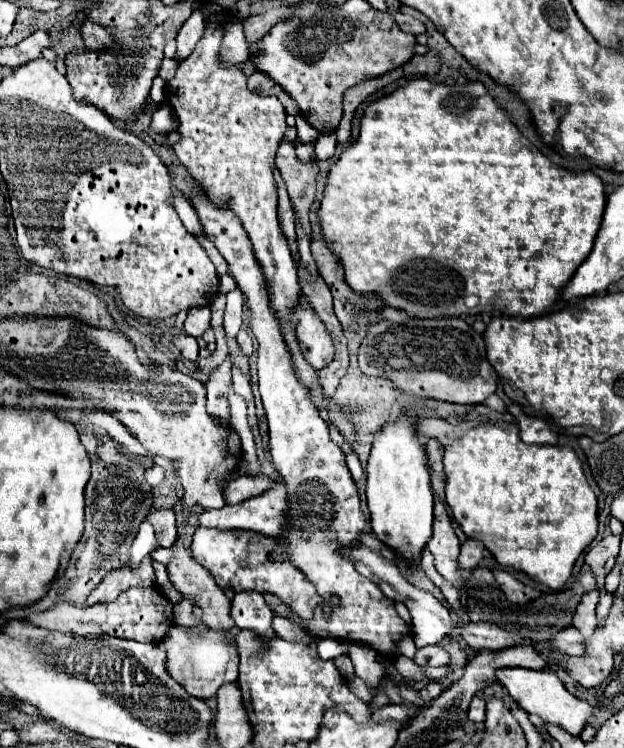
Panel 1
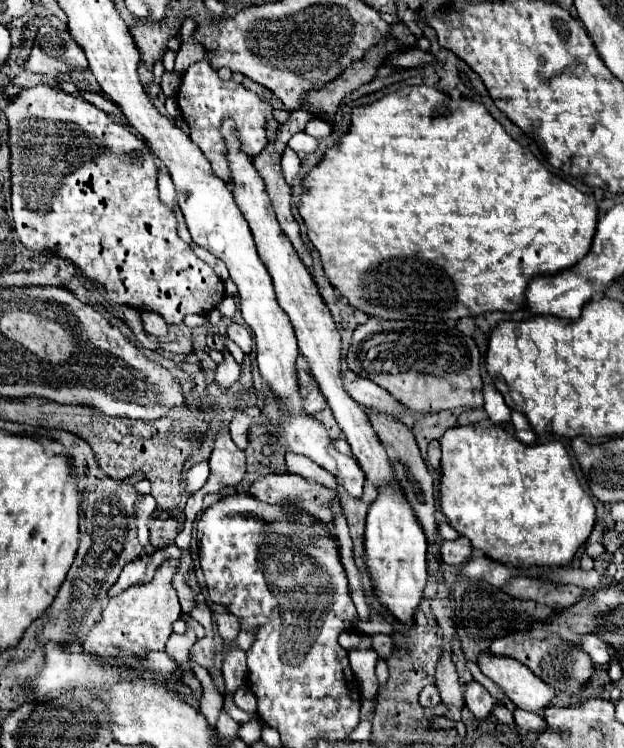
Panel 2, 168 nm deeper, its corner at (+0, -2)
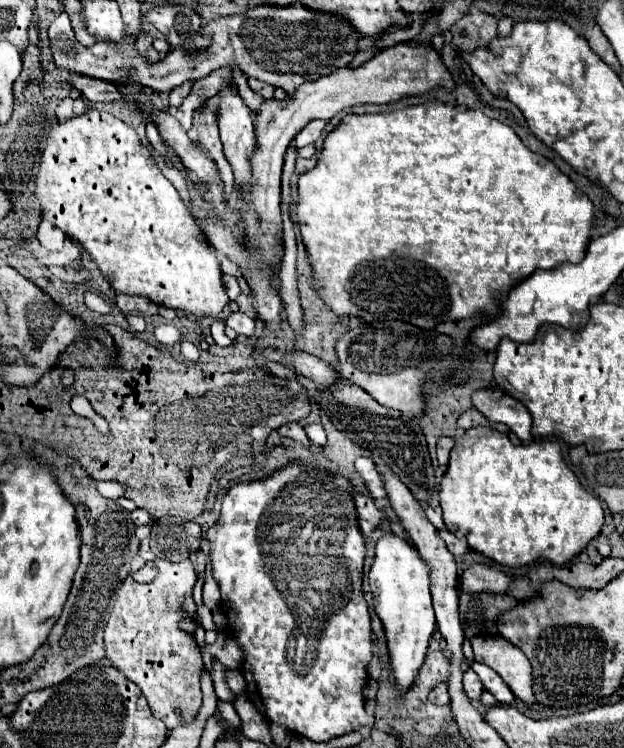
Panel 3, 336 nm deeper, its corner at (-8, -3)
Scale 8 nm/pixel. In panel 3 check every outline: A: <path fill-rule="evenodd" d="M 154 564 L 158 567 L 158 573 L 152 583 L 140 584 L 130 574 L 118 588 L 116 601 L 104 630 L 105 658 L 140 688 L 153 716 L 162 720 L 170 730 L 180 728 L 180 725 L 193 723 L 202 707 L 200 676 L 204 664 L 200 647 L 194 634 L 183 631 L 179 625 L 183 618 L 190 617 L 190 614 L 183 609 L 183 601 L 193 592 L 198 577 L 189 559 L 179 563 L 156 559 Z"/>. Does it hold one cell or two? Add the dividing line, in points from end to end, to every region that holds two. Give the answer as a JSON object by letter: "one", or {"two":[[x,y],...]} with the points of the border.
{"A":"one"}

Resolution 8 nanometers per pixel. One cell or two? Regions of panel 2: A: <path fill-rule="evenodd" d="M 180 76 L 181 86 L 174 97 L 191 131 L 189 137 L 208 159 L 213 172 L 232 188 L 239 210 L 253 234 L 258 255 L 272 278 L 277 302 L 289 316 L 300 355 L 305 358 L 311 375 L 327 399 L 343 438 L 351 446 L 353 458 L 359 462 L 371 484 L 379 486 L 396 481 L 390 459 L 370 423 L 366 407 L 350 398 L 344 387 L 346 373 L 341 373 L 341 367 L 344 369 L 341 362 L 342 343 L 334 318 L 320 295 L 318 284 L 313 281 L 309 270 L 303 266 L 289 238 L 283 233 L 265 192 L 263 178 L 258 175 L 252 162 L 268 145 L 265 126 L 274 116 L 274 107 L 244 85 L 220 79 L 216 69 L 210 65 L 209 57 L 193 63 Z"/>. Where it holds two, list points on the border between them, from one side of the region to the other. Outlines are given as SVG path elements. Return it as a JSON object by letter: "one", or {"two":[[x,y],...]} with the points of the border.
{"A":{"two":[[252,159],[240,149],[233,122],[227,117],[221,123],[232,187]]}}

